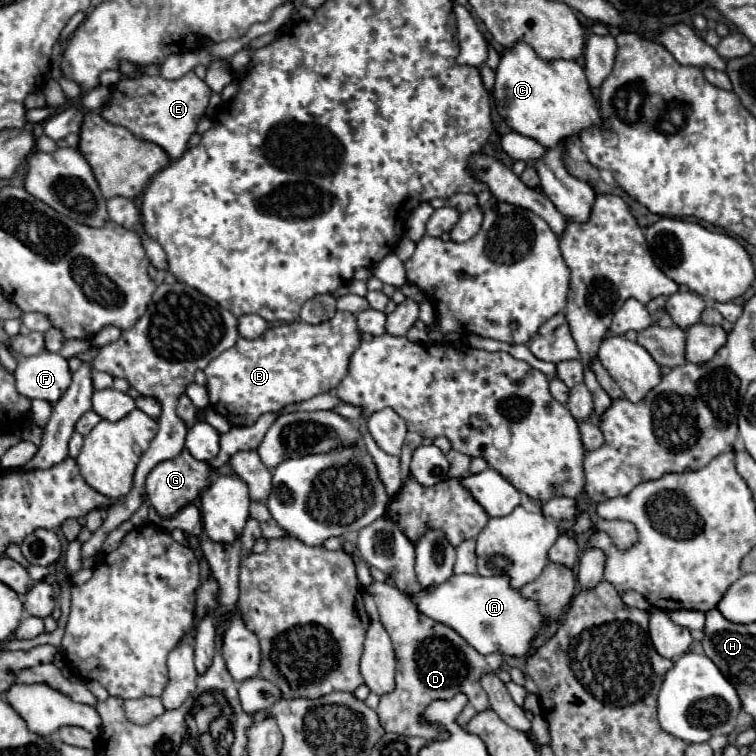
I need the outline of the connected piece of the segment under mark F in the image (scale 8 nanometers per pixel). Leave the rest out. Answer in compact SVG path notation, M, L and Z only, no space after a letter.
M42 350L36 356L20 358L14 370L18 394L30 400L46 400L56 404L70 386L70 370L66 358Z

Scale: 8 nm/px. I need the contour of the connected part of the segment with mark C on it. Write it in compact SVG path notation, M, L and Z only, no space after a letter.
M518 40L500 56L494 82L494 104L506 124L524 136L542 142L544 148L556 146L564 138L602 122L598 102L594 100L584 68L574 60L540 60L532 46Z

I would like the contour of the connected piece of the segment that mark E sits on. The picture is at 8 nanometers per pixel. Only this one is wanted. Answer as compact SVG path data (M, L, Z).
M122 60L118 70L122 78L112 90L120 92L112 92L110 104L102 108L100 116L110 124L128 128L136 138L146 138L148 142L158 144L172 160L180 158L206 112L212 90L194 72L188 72L178 80L166 80L160 76L160 66L142 66L128 60Z

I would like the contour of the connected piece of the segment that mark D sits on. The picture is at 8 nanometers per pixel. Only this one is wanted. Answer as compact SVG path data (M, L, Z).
M372 582L372 586L366 588L376 600L380 622L386 628L386 632L392 638L394 650L396 650L396 688L388 694L380 696L380 704L376 708L380 716L380 724L386 732L406 734L406 736L422 736L428 742L434 740L446 740L450 734L448 730L420 722L422 712L428 708L434 700L450 700L456 694L466 694L468 704L456 718L456 722L464 728L470 718L482 710L488 710L488 696L480 686L482 674L498 670L502 664L500 654L480 654L474 650L458 632L454 632L450 626L442 626L440 622L434 622L418 610L414 610L414 604L406 594L402 594L398 588L386 584L386 582Z

